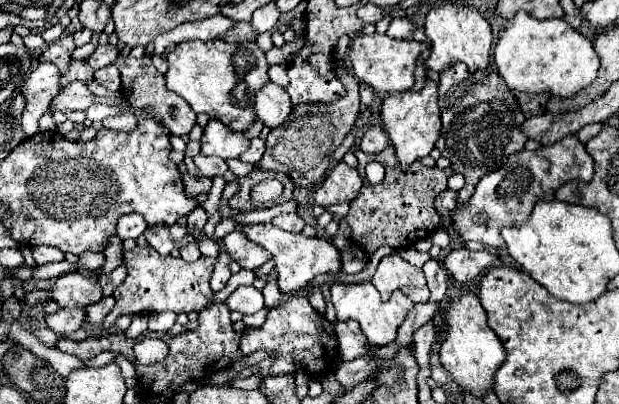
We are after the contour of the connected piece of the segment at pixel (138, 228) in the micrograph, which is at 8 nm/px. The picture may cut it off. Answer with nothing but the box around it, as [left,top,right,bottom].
[117,214,147,240]

